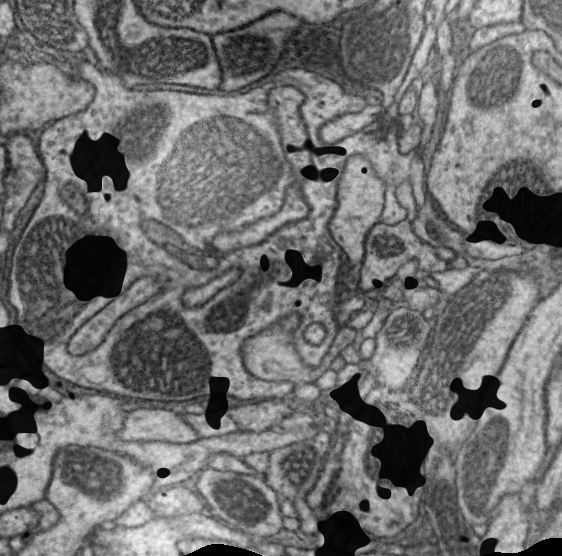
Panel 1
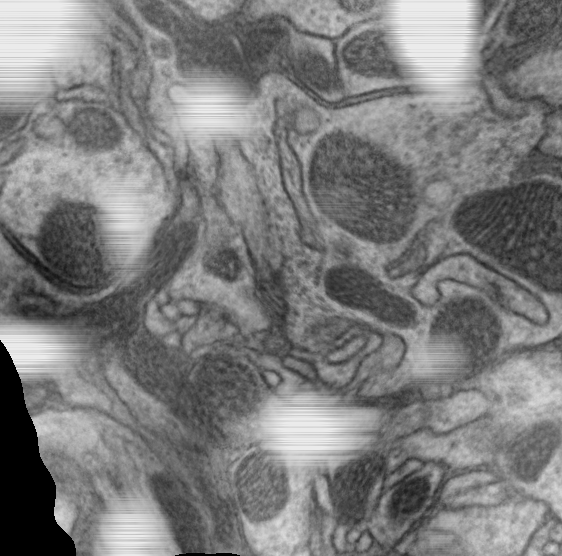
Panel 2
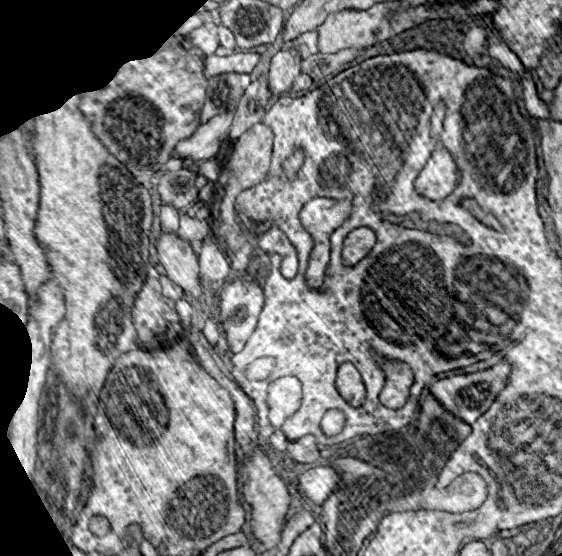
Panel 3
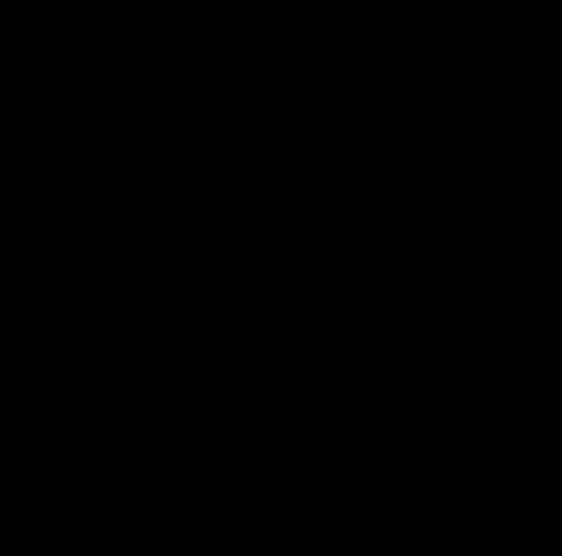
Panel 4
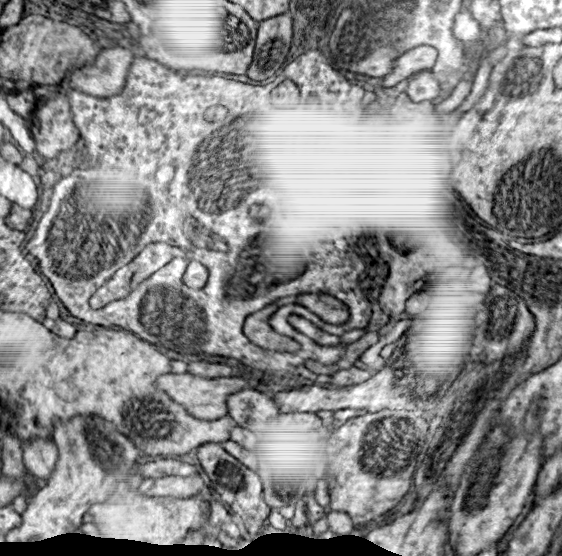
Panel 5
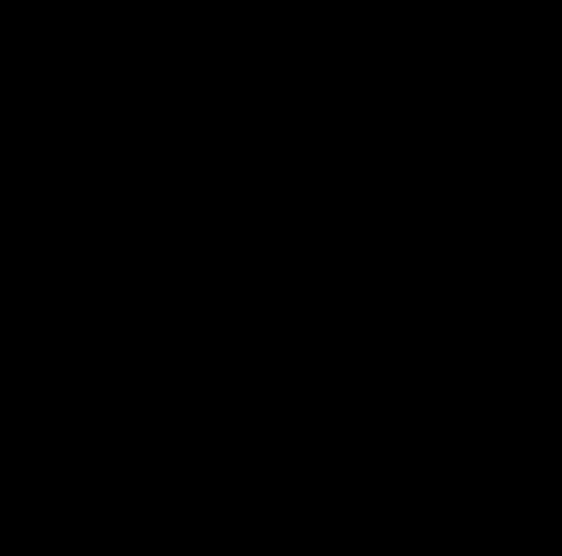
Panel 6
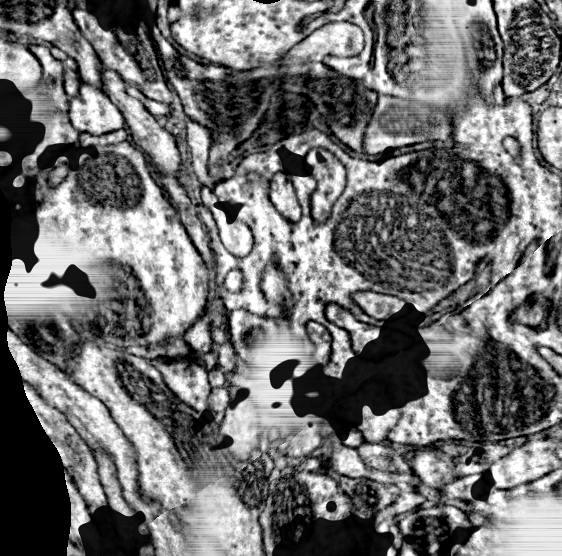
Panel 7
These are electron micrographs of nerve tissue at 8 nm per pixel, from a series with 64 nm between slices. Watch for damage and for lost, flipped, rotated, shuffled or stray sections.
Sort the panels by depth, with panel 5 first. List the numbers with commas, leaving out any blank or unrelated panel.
5, 2, 1, 7, 3

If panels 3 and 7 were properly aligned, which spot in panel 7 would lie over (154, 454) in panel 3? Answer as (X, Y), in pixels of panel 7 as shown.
(103, 255)

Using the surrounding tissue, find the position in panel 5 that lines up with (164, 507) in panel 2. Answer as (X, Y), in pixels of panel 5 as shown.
(508, 451)

